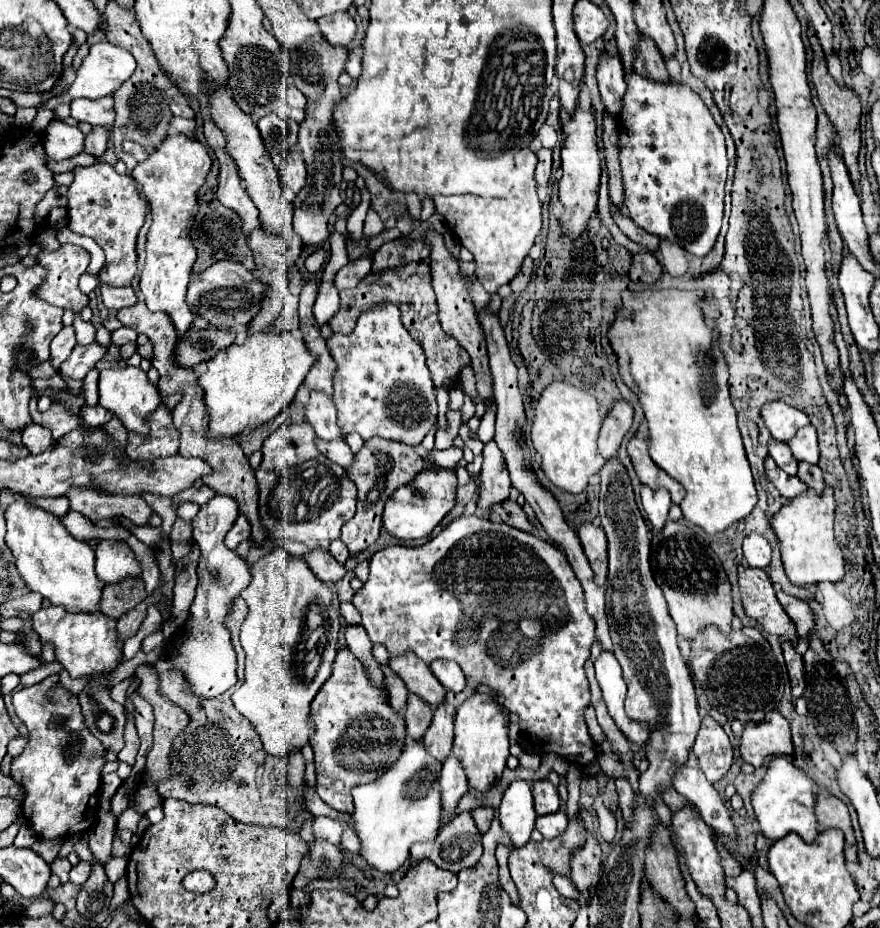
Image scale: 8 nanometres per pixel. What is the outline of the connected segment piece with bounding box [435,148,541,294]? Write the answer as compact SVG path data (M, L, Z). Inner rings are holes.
M523 148L515 154L517 180L505 200L481 200L477 196L435 196L435 208L443 214L447 224L455 224L461 246L475 256L477 280L489 294L495 294L503 284L509 284L519 272L541 230L541 202L537 198L535 166L537 156Z

